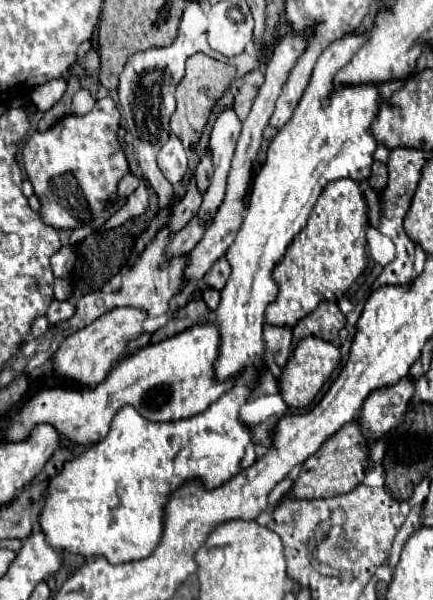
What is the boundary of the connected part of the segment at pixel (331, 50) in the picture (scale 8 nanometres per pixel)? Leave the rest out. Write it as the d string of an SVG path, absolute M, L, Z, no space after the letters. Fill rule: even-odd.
M343 36L327 46L317 58L311 82L297 104L293 118L277 132L267 150L267 160L261 166L259 174L253 180L247 214L237 232L233 246L227 250L227 260L231 264L231 276L221 290L221 302L215 310L215 324L219 328L219 354L215 360L215 376L217 380L233 380L233 386L213 402L205 412L195 414L191 418L175 420L175 422L149 422L135 408L121 408L109 428L109 434L99 442L89 446L81 456L71 462L65 462L63 470L51 478L47 490L47 502L39 516L41 530L47 536L47 544L57 550L67 550L81 556L103 556L109 564L123 564L133 560L149 558L161 542L163 526L165 526L165 508L175 490L191 480L199 480L207 490L219 488L223 482L231 480L245 468L253 466L257 460L255 444L251 440L249 426L241 420L239 408L247 402L251 392L259 386L259 380L265 370L265 346L261 338L265 308L275 302L279 294L279 286L273 280L273 270L285 258L289 244L293 238L305 228L317 198L323 188L331 180L351 178L355 182L363 182L371 174L371 160L377 148L377 140L371 134L371 122L379 112L377 92L379 86L333 86L335 74L353 58L353 54L361 48L365 36ZM331 96L329 106L323 108L321 100Z

